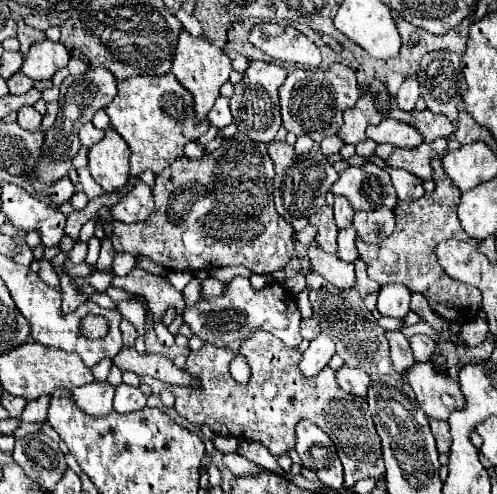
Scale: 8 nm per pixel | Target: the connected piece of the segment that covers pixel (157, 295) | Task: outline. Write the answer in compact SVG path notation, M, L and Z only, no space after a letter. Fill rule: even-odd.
M133 268L127 276L121 276L121 278L115 276L113 286L145 296L157 322L161 322L169 306L175 306L177 312L181 312L185 306L183 298L175 294L175 288L167 280L163 280L161 276L151 276L139 268Z

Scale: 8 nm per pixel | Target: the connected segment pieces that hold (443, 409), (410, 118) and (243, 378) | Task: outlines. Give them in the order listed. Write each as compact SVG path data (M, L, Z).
M415 362L405 370L403 380L413 388L419 406L429 418L447 420L463 404L459 384L445 372L437 372L431 362Z
M391 108L389 116L395 118L395 120L401 120L401 122L407 122L407 124L415 126L423 134L425 142L433 142L435 138L447 138L447 136L451 136L455 132L455 126L447 120L447 116L435 114L431 110L405 112L405 110Z
M237 354L235 360L232 360L230 363L229 371L234 380L237 380L239 384L247 384L251 373L244 357L240 357L239 354Z

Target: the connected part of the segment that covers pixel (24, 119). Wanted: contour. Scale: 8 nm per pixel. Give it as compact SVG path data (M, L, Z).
M23 106L17 110L17 124L21 124L25 130L39 130L41 114L33 106Z

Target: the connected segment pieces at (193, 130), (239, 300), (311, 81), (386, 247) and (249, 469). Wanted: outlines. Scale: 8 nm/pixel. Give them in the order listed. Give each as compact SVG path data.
M173 74L163 76L133 76L119 82L119 92L105 108L111 126L125 138L131 148L129 182L139 182L145 170L163 172L169 164L183 156L187 142L197 140L209 130L209 120L199 120L195 114L193 94L181 86Z
M237 276L227 284L221 296L211 300L201 300L195 306L185 308L183 318L185 318L185 324L191 326L193 334L199 336L203 342L209 342L213 346L225 346L235 354L239 352L241 344L249 336L253 336L257 330L271 332L273 336L277 336L279 340L283 340L287 346L293 346L293 348L299 346L299 342L303 340L299 334L301 312L293 296L277 282L255 290L249 278Z
M331 64L327 70L305 70L297 68L289 72L283 86L279 88L283 126L295 136L335 136L341 130L343 112L353 108L361 96L355 72L345 64Z
M435 158L433 160L433 180L437 184L435 192L425 194L423 198L415 202L399 202L397 208L393 210L397 216L397 226L391 236L381 240L379 244L365 244L361 240L355 240L355 246L359 250L361 260L367 266L367 276L379 282L381 286L399 282L405 284L411 292L421 292L433 312L443 316L445 320L455 320L455 322L469 322L477 316L481 310L481 292L475 290L473 286L465 286L459 280L453 280L445 274L441 264L437 262L435 248L441 240L447 238L457 238L463 242L475 242L469 236L465 236L465 230L461 228L461 222L457 218L457 206L461 200L461 190L453 186L449 176L443 170L443 160Z
M225 454L225 466L235 474L235 476L253 476L259 472L267 472L263 466L249 462L245 456L241 454Z

